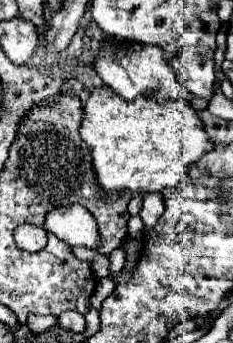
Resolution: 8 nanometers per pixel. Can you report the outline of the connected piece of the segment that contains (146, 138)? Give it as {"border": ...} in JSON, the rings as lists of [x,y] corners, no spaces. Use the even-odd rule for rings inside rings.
{"border":[[[109,86],[91,92],[81,124],[81,138],[91,150],[95,182],[103,194],[121,190],[151,194],[175,188],[189,164],[211,150],[211,140],[189,98],[157,104],[151,96],[139,96],[133,102],[125,102]]]}

